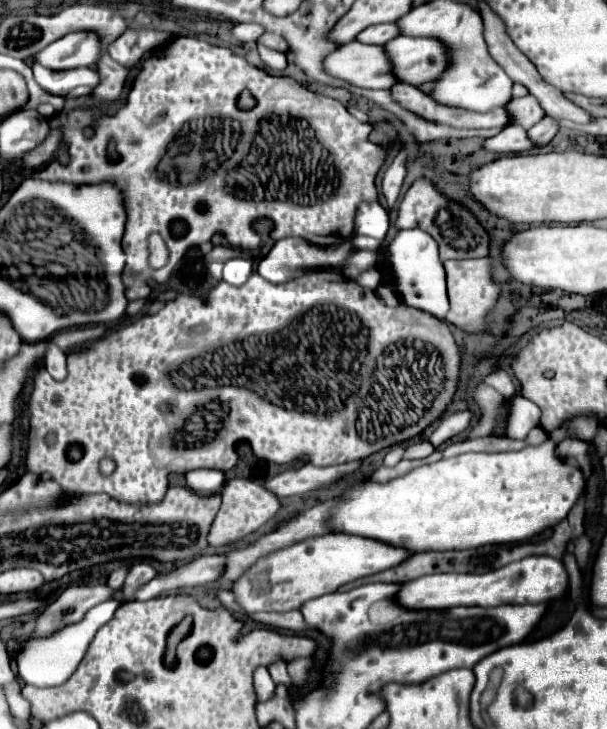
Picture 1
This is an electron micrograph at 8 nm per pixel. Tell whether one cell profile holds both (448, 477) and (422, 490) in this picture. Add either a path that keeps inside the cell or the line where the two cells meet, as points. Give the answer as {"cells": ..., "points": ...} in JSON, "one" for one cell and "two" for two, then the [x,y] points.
{"cells":"one","points":[[436,482]]}

